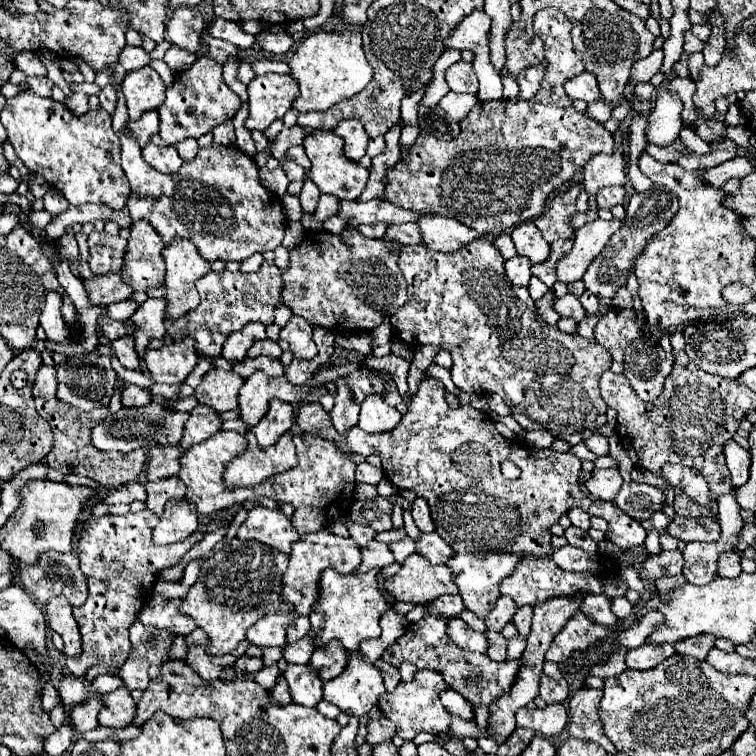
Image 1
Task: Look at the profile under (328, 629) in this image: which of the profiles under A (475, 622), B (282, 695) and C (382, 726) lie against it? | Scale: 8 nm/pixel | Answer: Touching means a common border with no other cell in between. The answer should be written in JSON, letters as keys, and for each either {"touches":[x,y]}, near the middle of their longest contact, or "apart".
{"A":"apart","B":"apart","C":"apart"}

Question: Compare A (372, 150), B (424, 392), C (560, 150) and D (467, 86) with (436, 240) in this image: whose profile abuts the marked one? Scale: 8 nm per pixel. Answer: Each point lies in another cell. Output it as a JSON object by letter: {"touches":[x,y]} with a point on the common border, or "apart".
{"A":"apart","B":"apart","C":{"touches":[457,220]},"D":"apart"}

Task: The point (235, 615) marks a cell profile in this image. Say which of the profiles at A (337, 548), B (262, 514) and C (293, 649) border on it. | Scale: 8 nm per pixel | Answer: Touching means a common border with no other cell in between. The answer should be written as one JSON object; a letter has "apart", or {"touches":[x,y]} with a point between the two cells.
{"A":{"touches":[282,585]},"B":{"touches":[263,544]},"C":"apart"}

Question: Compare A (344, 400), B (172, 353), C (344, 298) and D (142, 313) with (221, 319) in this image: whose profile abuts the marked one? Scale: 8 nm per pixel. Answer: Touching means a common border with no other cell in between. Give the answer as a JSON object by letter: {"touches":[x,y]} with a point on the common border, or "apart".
{"A":"apart","B":{"touches":[191,338]},"C":{"touches":[282,285]},"D":{"touches":[164,326]}}

